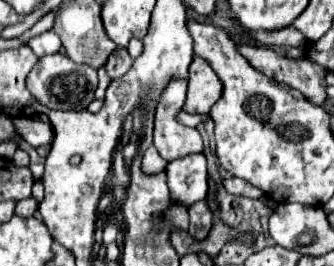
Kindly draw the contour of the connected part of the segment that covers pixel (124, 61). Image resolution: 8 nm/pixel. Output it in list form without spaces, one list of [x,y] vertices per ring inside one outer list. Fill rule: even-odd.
[[[117,48],[115,52],[111,52],[111,56],[107,60],[107,68],[105,68],[107,70],[107,76],[111,80],[121,78],[131,68],[131,64],[133,64],[133,60],[129,58],[127,50],[125,48]]]

